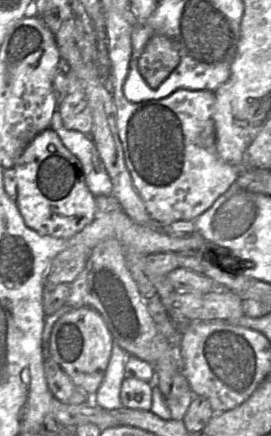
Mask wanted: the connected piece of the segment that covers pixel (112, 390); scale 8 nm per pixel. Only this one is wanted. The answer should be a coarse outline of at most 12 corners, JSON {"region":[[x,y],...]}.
{"region":[[116,341],[104,379],[92,397],[106,410],[123,407],[120,390],[128,355]]}

